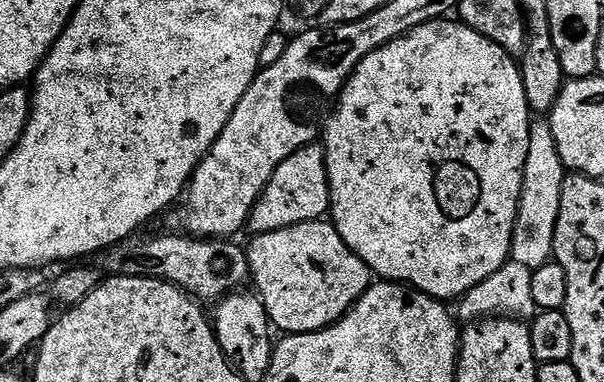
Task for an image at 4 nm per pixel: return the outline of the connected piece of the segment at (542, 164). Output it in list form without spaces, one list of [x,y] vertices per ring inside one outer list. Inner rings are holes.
[[[549,127],[533,133],[530,142],[530,163],[525,168],[525,182],[522,183],[521,201],[518,204],[517,222],[514,224],[514,241],[510,243],[510,254],[515,264],[523,264],[528,269],[542,268],[551,263],[555,255],[554,235],[558,226],[559,210],[561,210],[561,190],[568,169],[558,154],[558,143]]]

